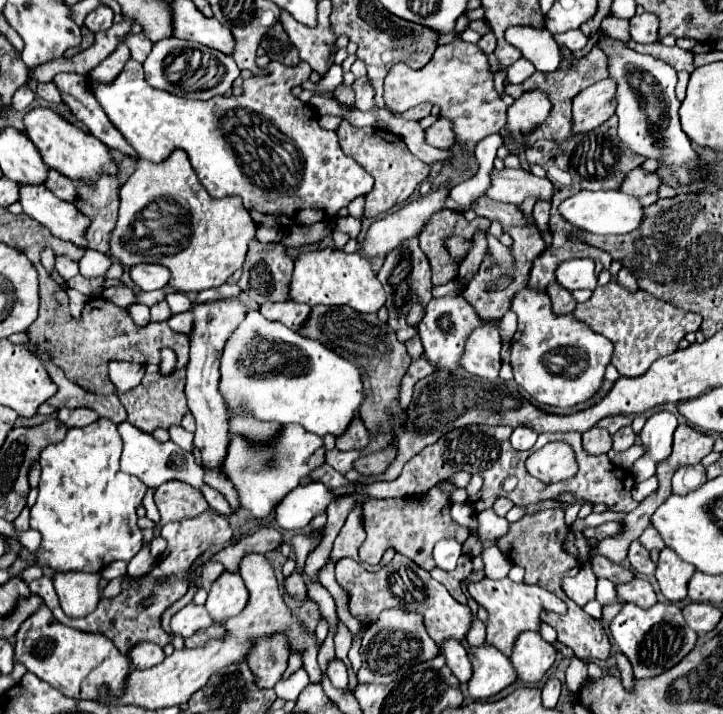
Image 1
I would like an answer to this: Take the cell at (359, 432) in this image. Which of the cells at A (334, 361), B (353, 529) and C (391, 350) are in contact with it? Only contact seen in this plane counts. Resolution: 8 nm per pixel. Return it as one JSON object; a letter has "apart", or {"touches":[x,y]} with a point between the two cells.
{"A":{"touches":[348,427]},"B":"apart","C":{"touches":[363,424]}}

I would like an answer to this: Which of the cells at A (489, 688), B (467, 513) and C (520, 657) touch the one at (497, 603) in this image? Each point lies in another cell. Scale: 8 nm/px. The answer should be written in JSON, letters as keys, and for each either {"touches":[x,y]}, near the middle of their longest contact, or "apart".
{"A":{"touches":[497,649]},"B":"apart","C":{"touches":[518,637]}}

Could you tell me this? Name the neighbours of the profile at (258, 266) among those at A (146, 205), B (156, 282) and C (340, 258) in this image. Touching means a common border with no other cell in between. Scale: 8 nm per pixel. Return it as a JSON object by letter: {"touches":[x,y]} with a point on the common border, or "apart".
{"A":{"touches":[247,252]},"B":"apart","C":{"touches":[291,280]}}

